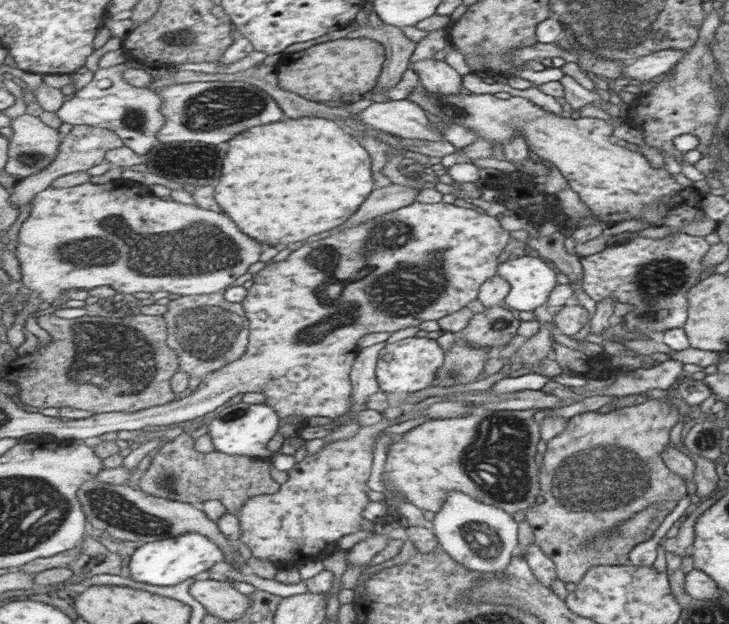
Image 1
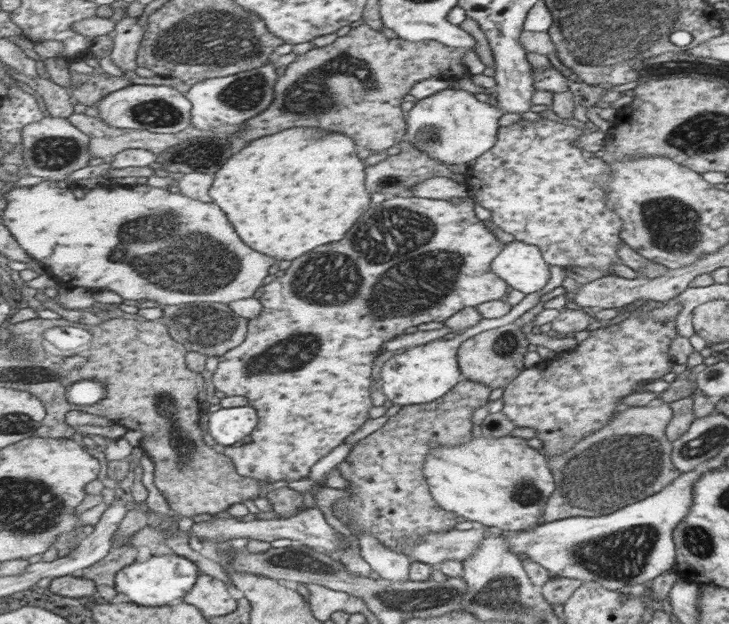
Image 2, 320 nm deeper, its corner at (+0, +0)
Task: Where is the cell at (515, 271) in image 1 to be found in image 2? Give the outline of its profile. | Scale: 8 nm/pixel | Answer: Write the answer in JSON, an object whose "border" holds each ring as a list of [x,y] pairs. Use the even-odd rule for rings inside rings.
{"border":[[[515,240],[504,244],[492,261],[492,271],[511,289],[523,294],[541,290],[549,278],[549,268],[540,250],[529,243]]]}

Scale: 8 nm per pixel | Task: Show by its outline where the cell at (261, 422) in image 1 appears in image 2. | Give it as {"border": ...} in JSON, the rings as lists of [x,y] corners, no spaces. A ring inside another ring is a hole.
{"border":[[[255,407],[223,408],[208,414],[208,431],[214,440],[223,446],[231,446],[251,436],[259,424]]]}

